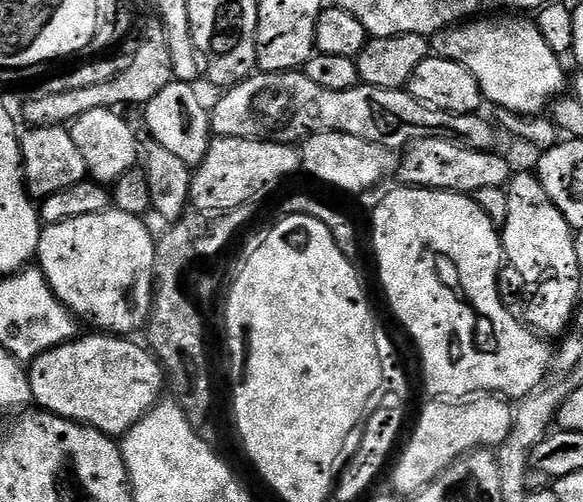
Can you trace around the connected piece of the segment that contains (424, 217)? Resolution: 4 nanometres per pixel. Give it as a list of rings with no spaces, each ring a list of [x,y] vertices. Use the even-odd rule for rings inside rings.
[[[407,185],[401,186],[399,188],[401,191],[392,191],[388,196],[385,197],[384,200],[381,201],[380,204],[376,207],[376,212],[372,215],[372,247],[376,250],[376,263],[380,266],[380,283],[384,286],[384,295],[388,298],[388,303],[392,306],[392,311],[397,315],[398,318],[404,322],[404,327],[408,330],[408,335],[410,338],[416,342],[416,347],[420,350],[420,363],[424,366],[424,387],[429,391],[429,396],[432,397],[451,397],[453,400],[460,401],[465,397],[475,396],[477,393],[495,393],[501,397],[507,397],[512,401],[519,401],[521,399],[525,399],[527,395],[532,392],[532,390],[541,383],[544,382],[546,376],[550,371],[550,364],[554,358],[554,351],[547,347],[545,340],[541,338],[537,332],[533,331],[531,327],[525,325],[519,318],[516,319],[512,316],[512,311],[507,307],[506,304],[500,300],[500,263],[505,262],[504,258],[504,247],[500,244],[500,231],[498,230],[497,224],[494,224],[490,221],[490,217],[486,217],[486,213],[482,213],[482,209],[478,209],[478,205],[476,204],[475,198],[469,197],[464,193],[457,193],[455,191],[432,191],[428,187],[409,187]]]

